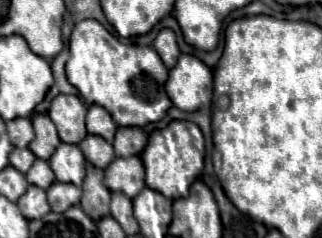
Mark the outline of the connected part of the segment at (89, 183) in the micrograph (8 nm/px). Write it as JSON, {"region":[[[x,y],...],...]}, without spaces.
{"region":[[[86,164],[86,178],[82,184],[82,210],[98,222],[110,214],[110,190],[104,186],[104,170]]]}

